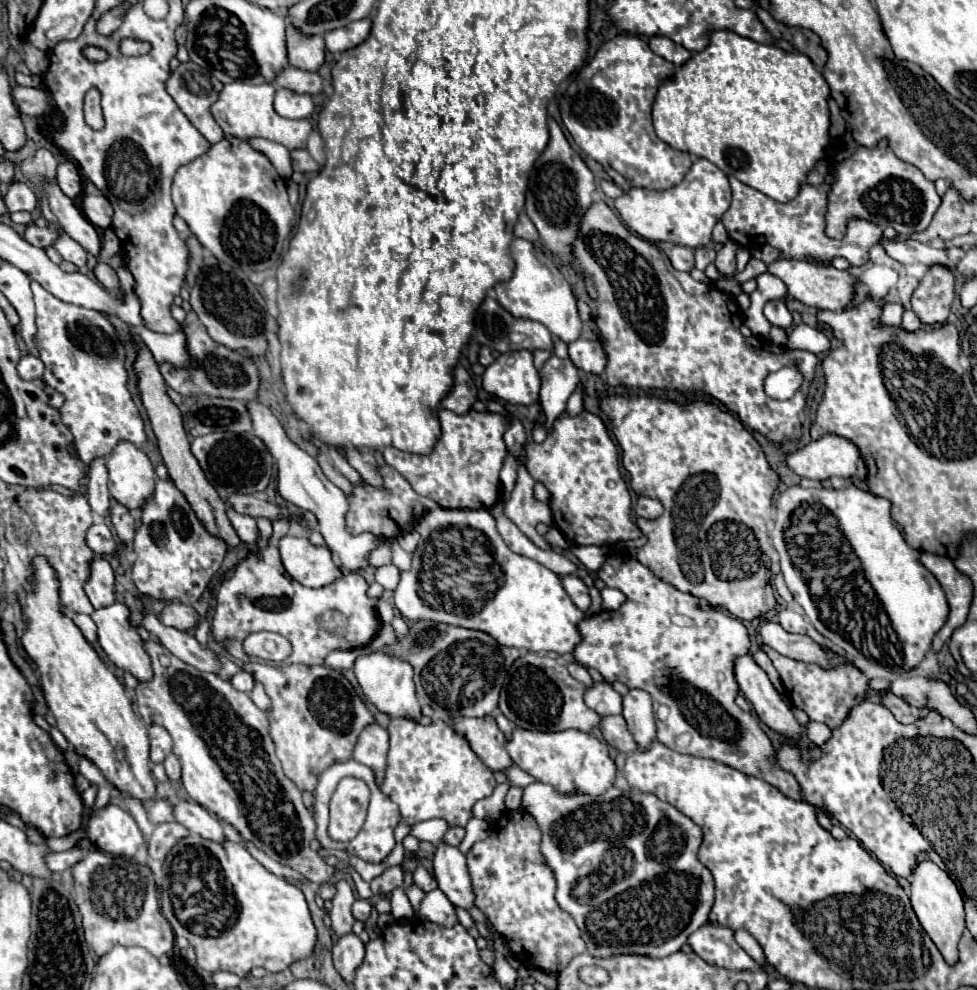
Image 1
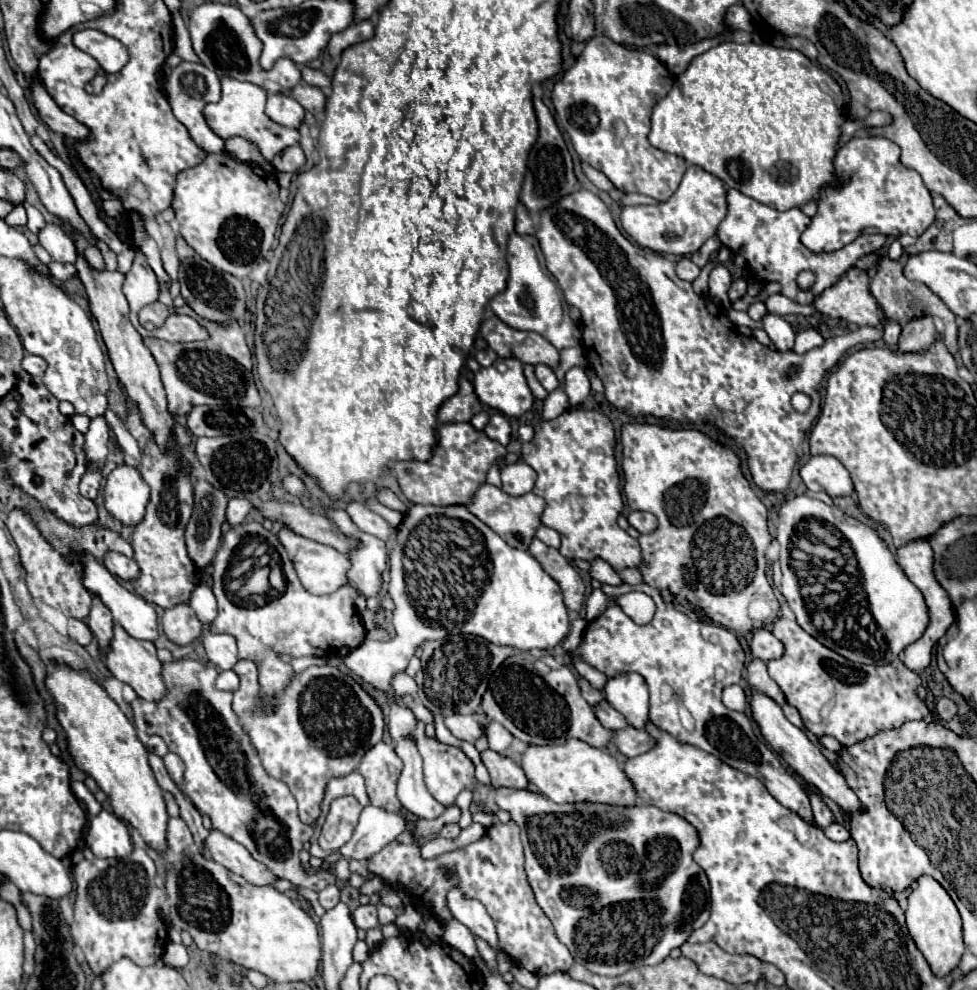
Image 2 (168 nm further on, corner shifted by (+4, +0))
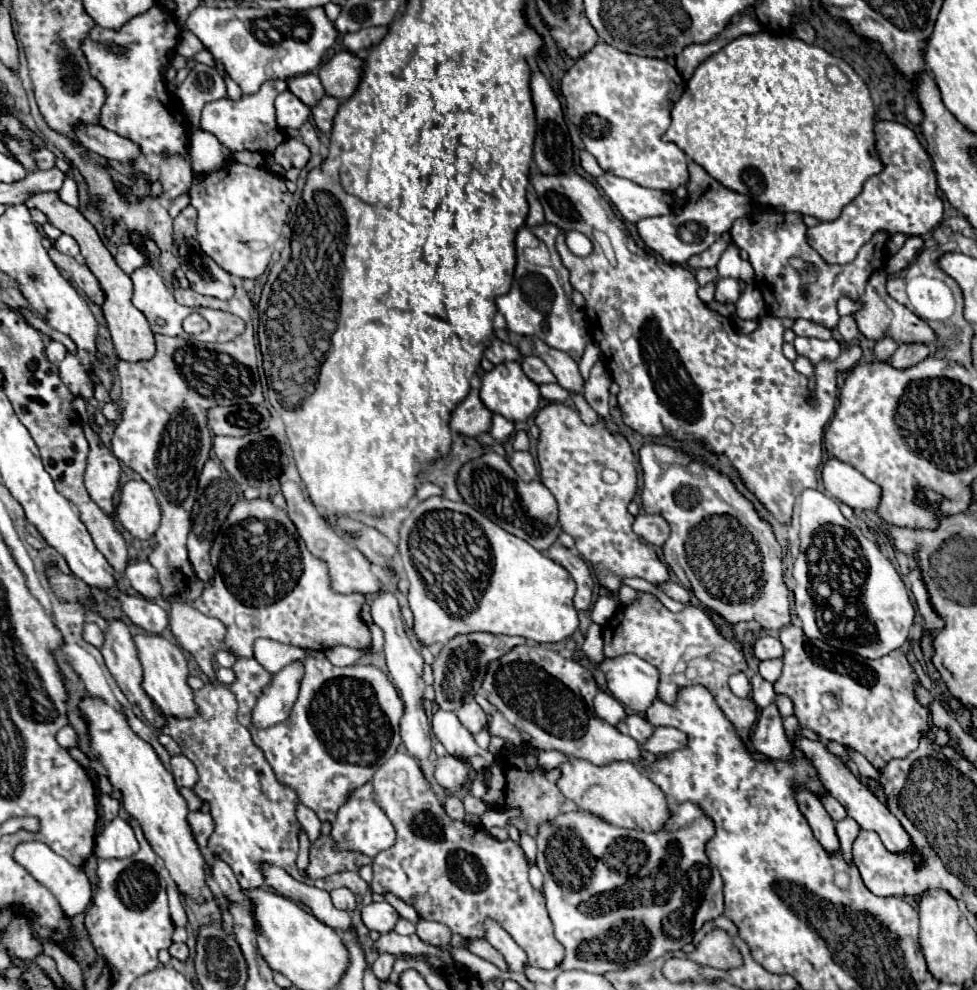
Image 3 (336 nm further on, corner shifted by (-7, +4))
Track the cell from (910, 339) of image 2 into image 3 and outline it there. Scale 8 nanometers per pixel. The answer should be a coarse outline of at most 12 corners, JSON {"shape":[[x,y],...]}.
{"shape":[[900,343],[890,363],[906,369],[926,359],[926,343]]}

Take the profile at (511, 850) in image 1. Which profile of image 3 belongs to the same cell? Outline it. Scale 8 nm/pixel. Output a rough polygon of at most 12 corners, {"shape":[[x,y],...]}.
{"shape":[[418,761],[378,767],[396,843],[390,891],[464,939],[492,917],[556,969],[542,893],[520,843],[450,819]]}

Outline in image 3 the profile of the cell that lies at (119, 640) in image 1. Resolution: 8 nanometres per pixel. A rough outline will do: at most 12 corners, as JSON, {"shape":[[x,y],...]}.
{"shape":[[134,635],[142,689],[168,715],[196,715],[180,647]]}

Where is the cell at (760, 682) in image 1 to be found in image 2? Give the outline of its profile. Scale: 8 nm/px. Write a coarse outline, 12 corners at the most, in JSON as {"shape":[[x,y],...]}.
{"shape":[[751,695],[753,719],[791,769],[847,815],[861,801],[819,745],[767,695]]}

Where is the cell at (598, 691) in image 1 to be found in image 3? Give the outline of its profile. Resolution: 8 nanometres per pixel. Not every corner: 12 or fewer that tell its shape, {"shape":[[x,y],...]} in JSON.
{"shape":[[628,715],[618,729],[640,745],[654,727],[640,715]]}

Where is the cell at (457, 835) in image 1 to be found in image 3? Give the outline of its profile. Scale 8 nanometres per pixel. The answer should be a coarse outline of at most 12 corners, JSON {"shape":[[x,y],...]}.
{"shape":[[454,795],[444,801],[448,817],[462,821],[466,815],[462,801]]}

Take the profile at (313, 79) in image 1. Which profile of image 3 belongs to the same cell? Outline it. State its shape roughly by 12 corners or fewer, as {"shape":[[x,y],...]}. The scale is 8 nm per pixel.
{"shape":[[324,97],[312,107],[320,131],[332,129],[338,111],[336,97]]}

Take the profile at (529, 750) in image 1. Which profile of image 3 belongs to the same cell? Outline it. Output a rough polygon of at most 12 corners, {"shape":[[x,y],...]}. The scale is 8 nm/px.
{"shape":[[570,757],[556,787],[608,823],[658,831],[664,793],[630,761]]}

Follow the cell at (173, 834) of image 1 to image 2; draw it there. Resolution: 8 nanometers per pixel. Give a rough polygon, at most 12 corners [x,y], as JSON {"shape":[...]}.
{"shape":[[181,817],[169,819],[167,845],[181,853],[191,843],[191,831]]}

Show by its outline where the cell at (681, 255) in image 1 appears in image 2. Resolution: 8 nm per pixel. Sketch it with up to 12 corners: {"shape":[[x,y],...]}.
{"shape":[[691,259],[677,263],[677,275],[693,283],[701,269]]}

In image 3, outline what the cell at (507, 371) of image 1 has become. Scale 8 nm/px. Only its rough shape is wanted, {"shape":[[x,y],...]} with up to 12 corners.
{"shape":[[520,361],[494,365],[480,399],[492,413],[526,421],[538,411],[538,385]]}

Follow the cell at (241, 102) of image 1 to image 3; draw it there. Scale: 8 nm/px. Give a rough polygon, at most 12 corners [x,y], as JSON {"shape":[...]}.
{"shape":[[284,81],[212,101],[200,127],[232,153],[256,151],[266,163],[286,133],[274,99]]}

